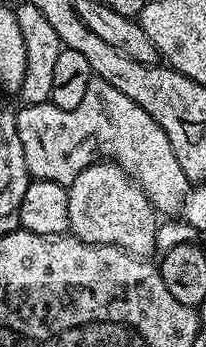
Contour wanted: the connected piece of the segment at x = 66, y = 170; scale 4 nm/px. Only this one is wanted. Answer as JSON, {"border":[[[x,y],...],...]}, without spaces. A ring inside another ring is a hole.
{"border":[[[93,76],[90,86],[86,87],[85,98],[78,107],[65,111],[51,101],[42,104],[24,105],[16,114],[18,139],[22,139],[22,155],[26,155],[26,167],[29,178],[37,181],[49,181],[67,187],[83,169],[95,164],[100,158],[111,159],[115,164],[136,179],[144,193],[157,209],[159,214],[179,214],[183,210],[184,200],[190,188],[188,176],[175,158],[174,149],[158,123],[147,115],[132,99],[123,95],[98,76]]]}

